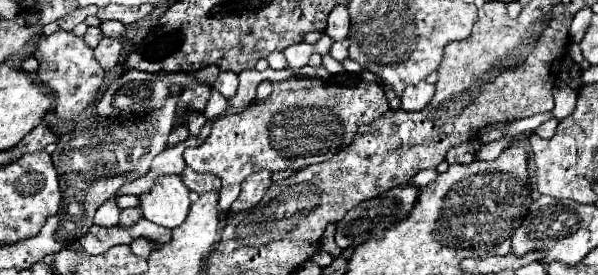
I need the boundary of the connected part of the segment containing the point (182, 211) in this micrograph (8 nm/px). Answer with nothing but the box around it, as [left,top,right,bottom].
[140,176,190,228]

